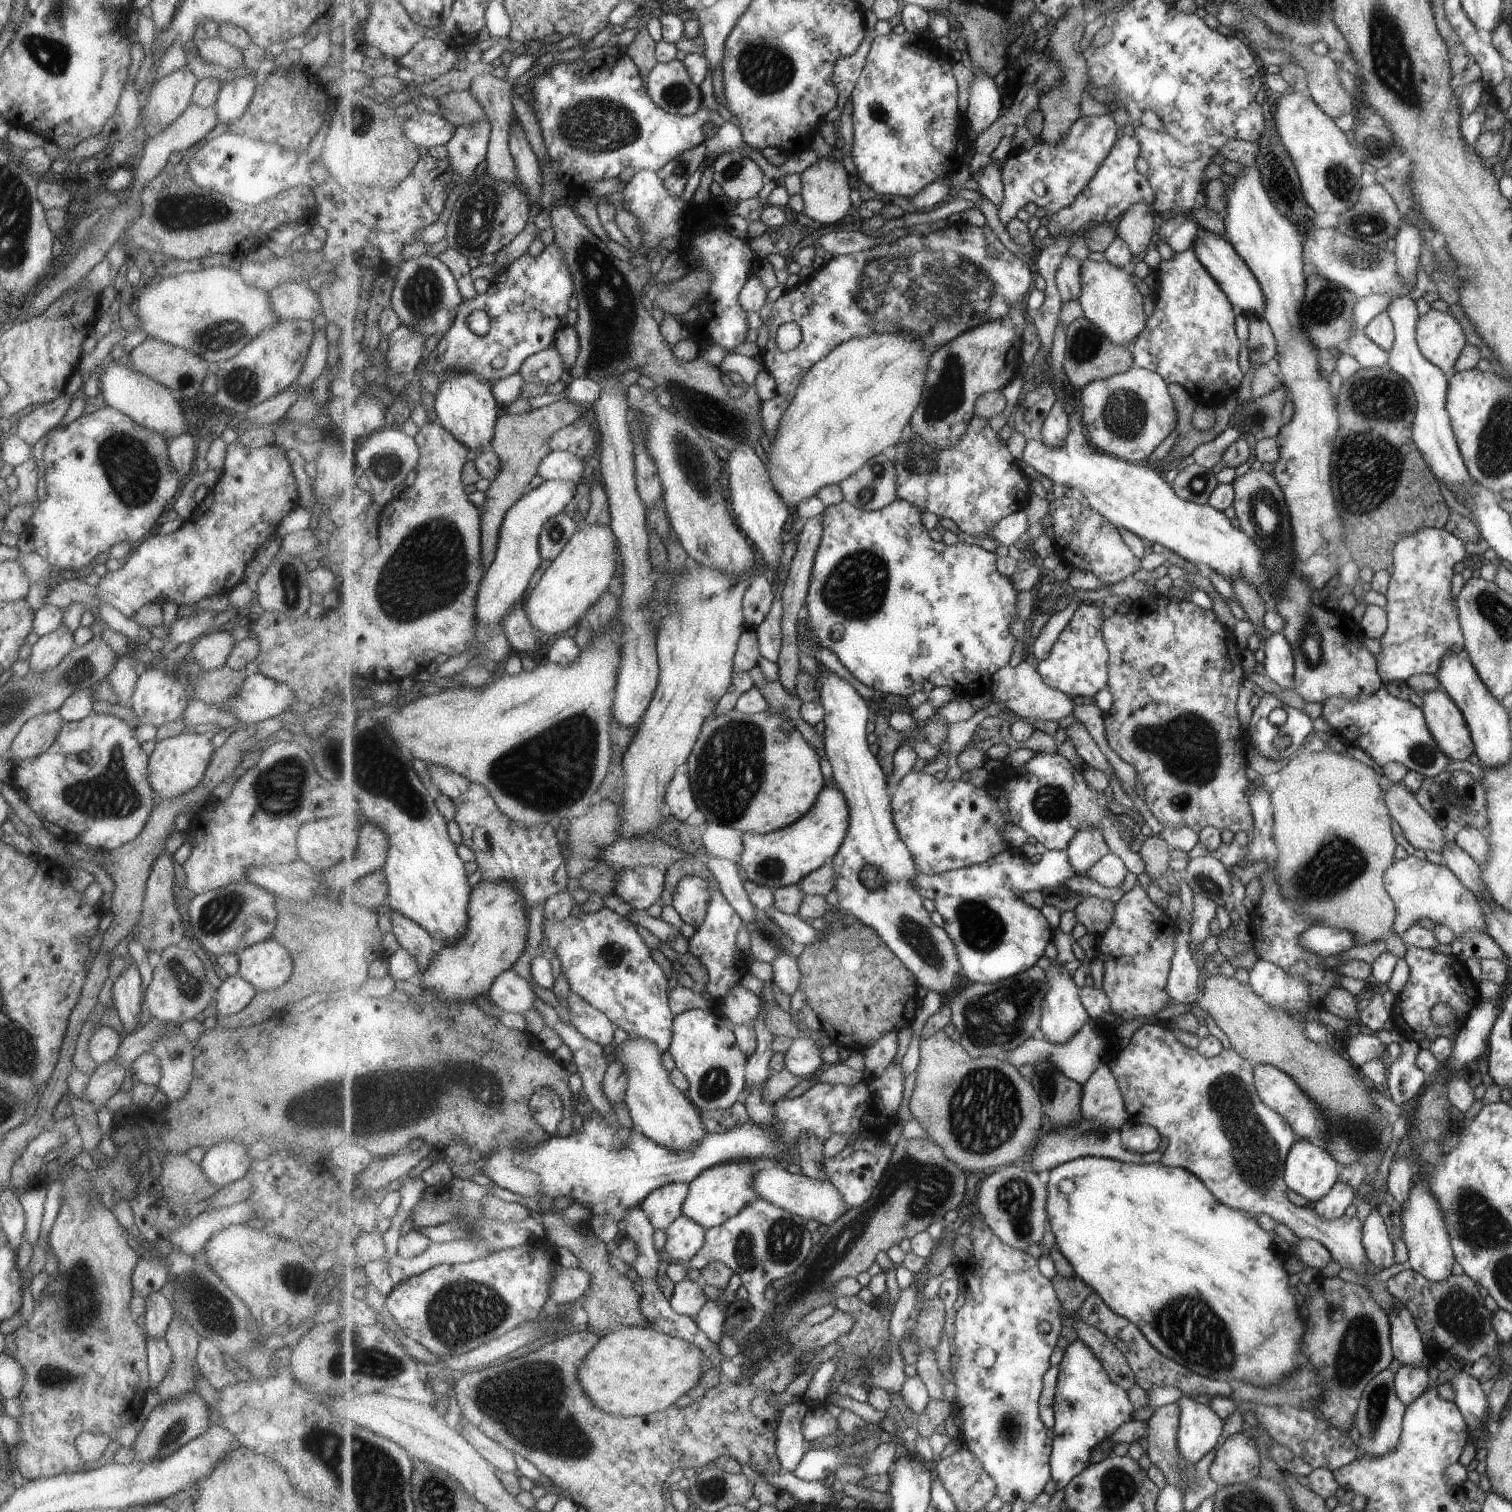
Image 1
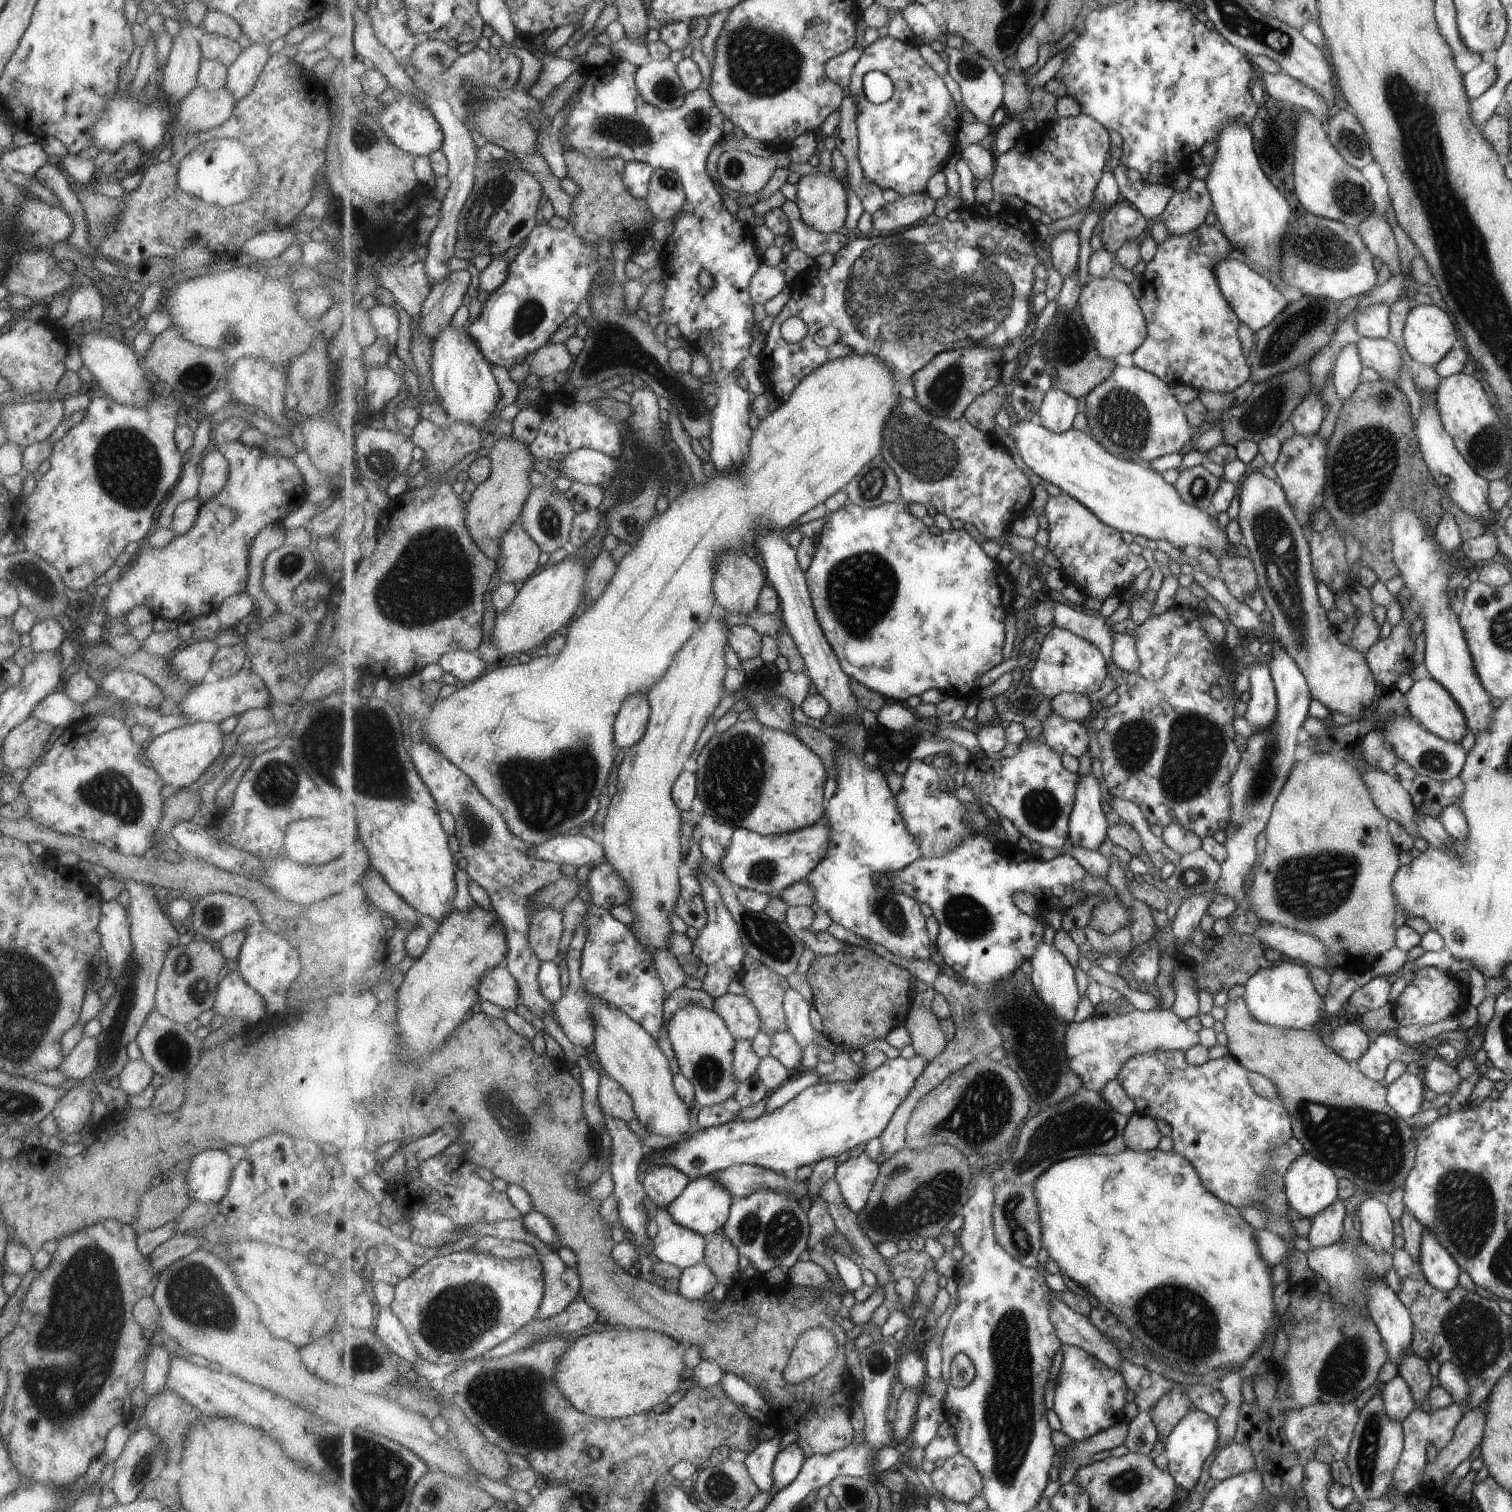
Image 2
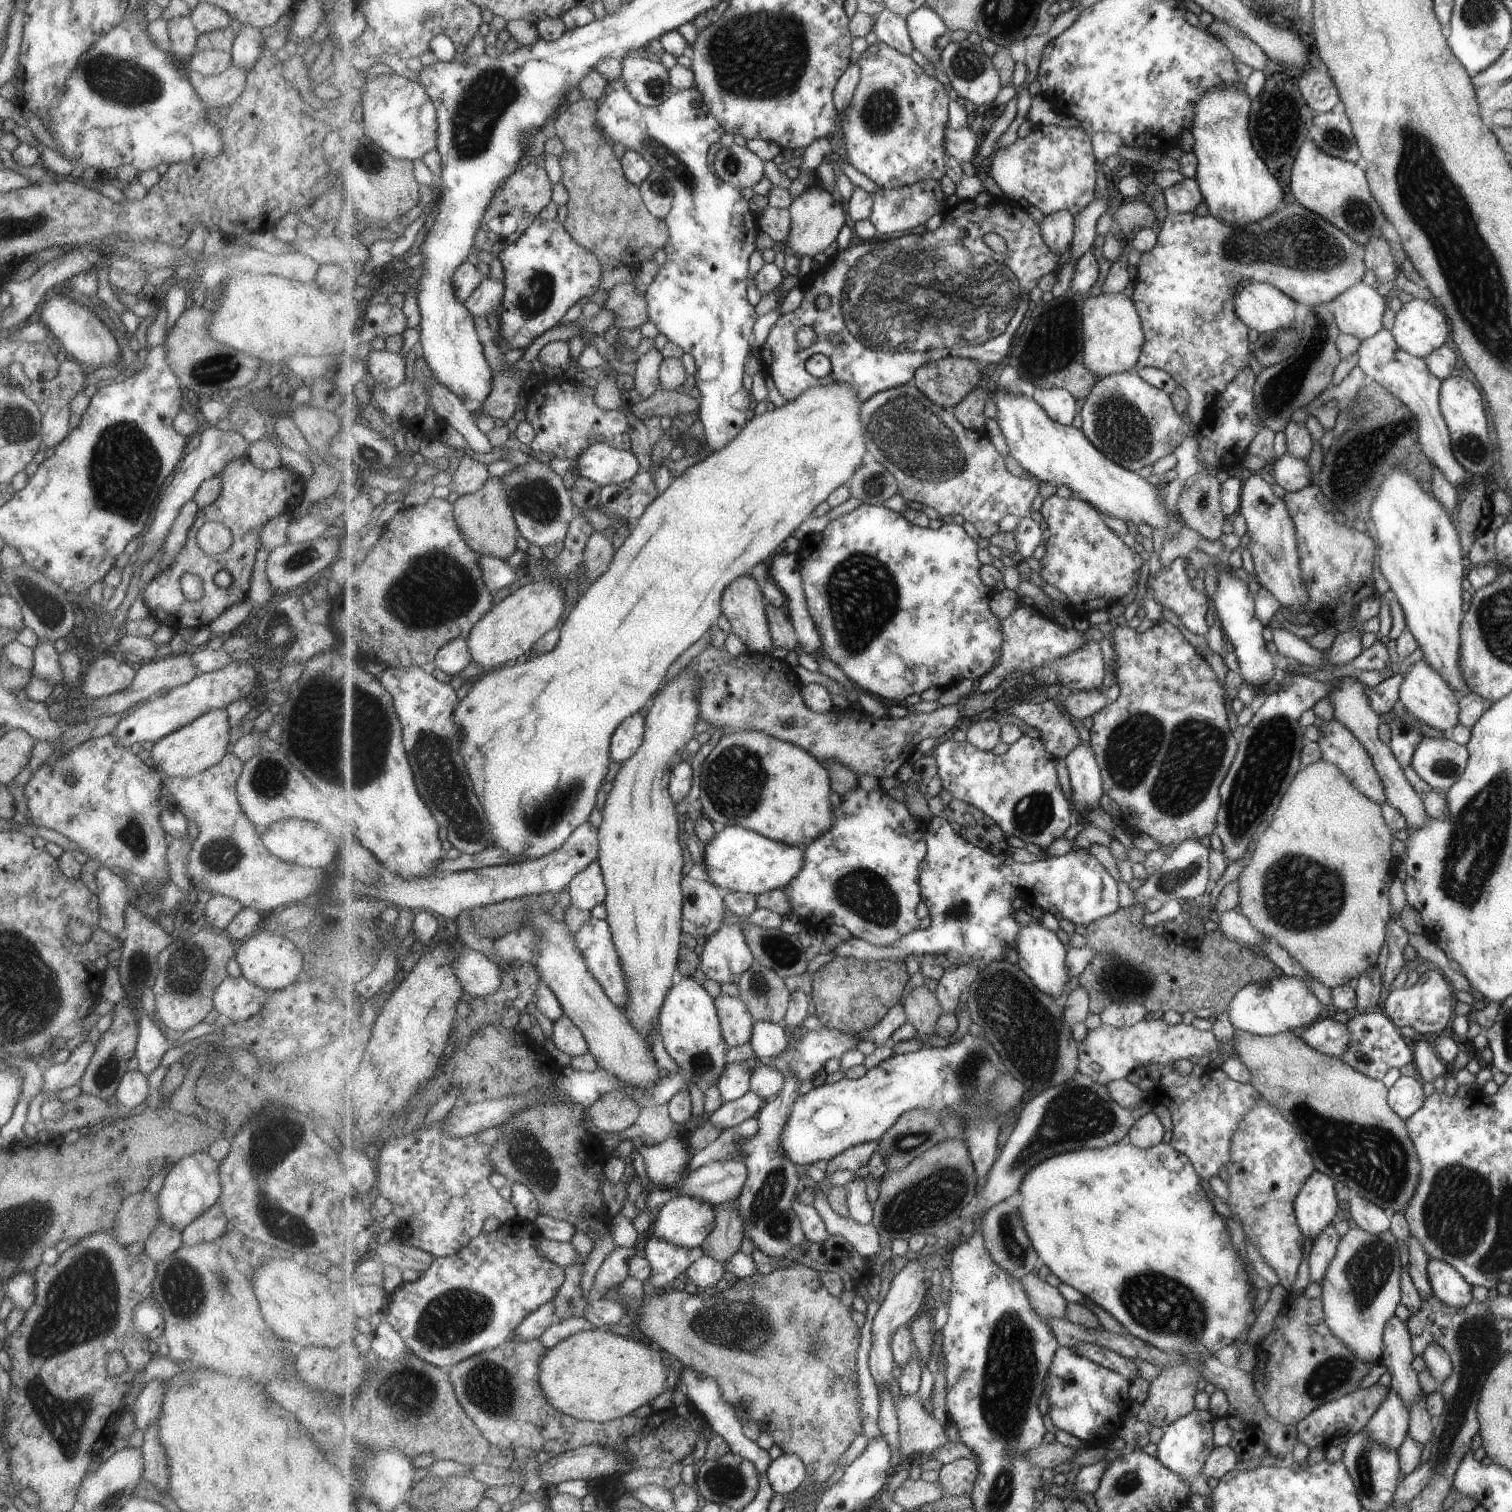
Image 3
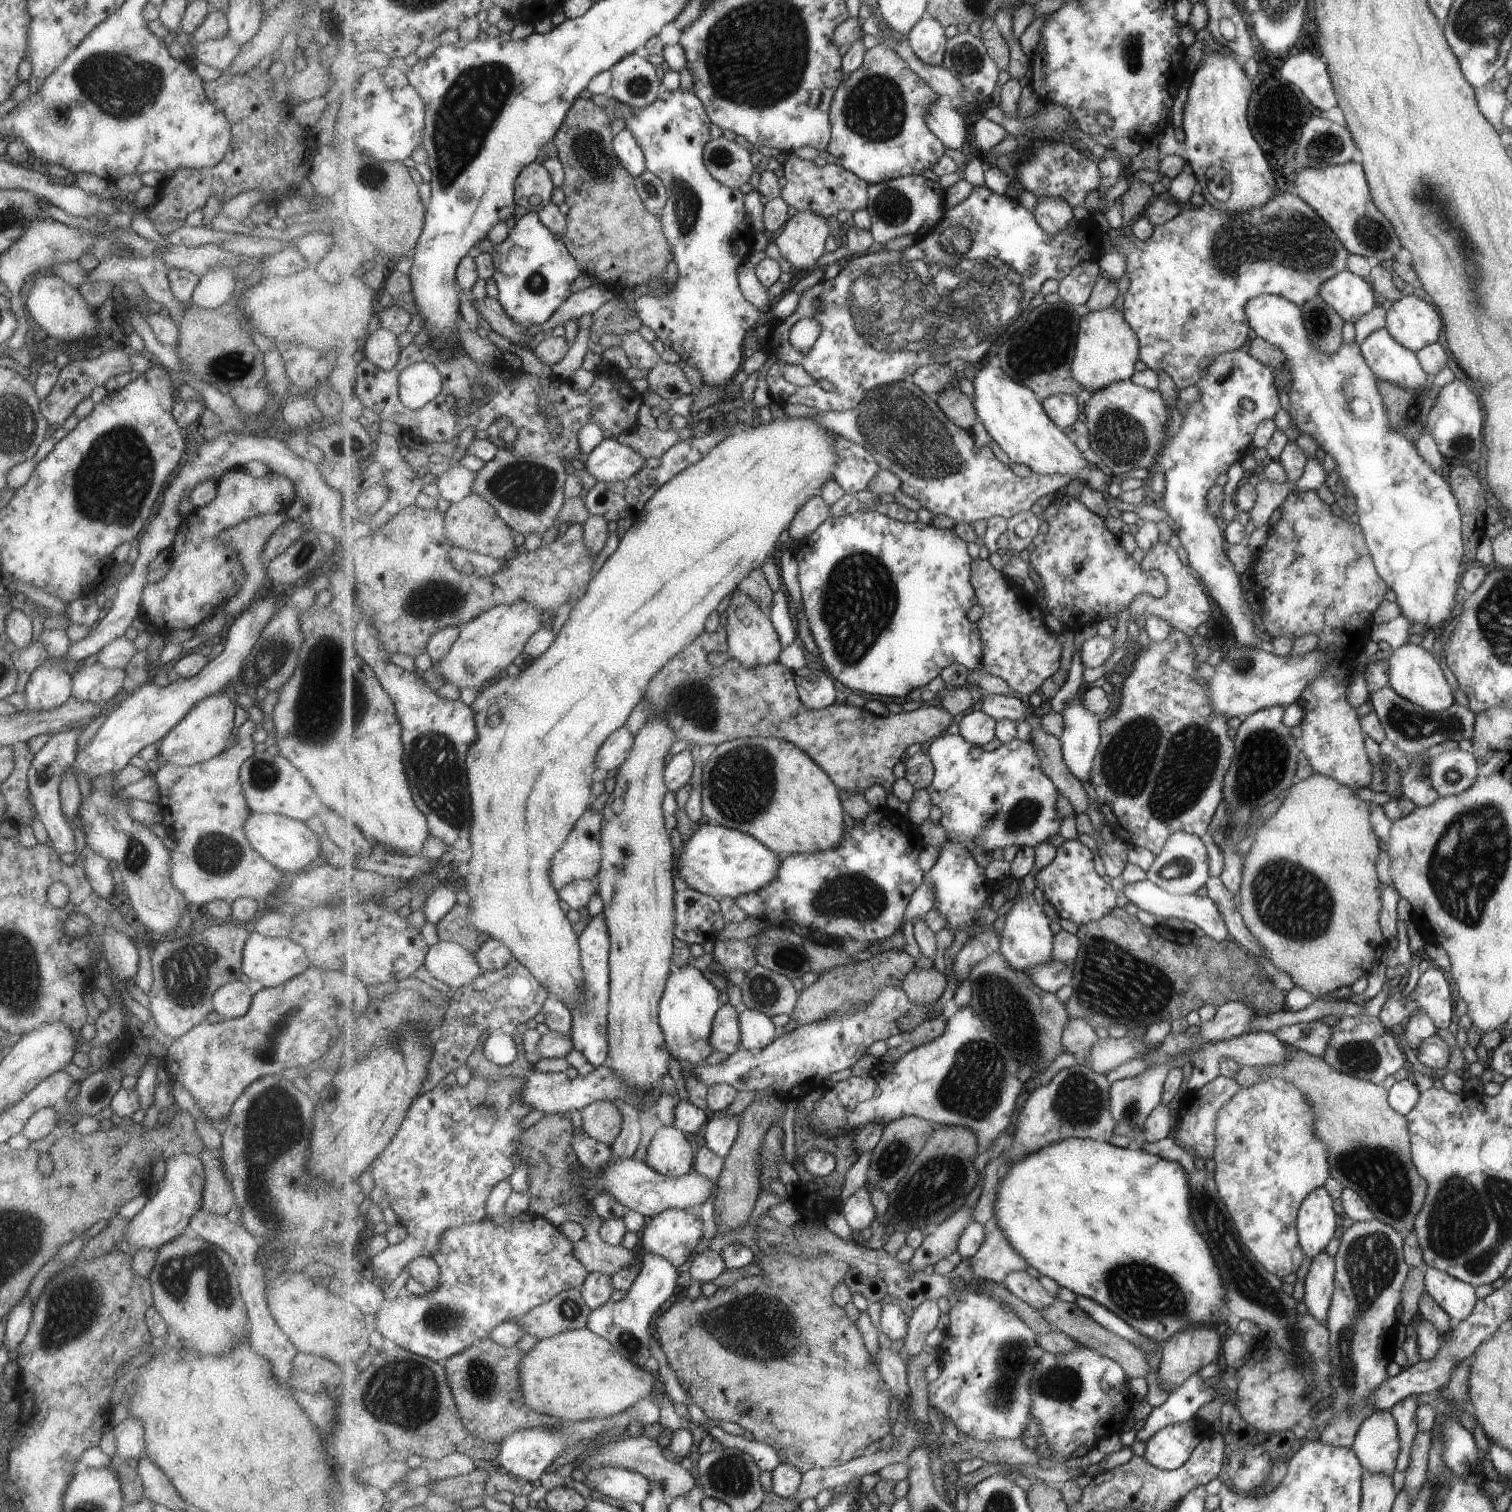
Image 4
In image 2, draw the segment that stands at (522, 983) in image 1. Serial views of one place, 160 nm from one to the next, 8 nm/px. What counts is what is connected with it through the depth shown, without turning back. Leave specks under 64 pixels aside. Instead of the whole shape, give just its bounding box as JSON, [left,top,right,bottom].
[478,964,521,1010]

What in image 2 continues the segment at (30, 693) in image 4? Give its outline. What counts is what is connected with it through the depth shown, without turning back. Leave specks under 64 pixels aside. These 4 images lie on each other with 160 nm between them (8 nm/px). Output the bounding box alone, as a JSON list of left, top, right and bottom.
[28,617,65,652]

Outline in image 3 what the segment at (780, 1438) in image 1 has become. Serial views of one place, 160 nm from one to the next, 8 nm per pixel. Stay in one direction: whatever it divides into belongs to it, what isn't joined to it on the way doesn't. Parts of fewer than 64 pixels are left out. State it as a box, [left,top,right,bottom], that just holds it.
[767,1452,809,1496]

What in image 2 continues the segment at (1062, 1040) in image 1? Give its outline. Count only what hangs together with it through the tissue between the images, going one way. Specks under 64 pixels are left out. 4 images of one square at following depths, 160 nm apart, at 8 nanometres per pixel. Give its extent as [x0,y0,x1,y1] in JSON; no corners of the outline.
[1030,942,1081,1025]

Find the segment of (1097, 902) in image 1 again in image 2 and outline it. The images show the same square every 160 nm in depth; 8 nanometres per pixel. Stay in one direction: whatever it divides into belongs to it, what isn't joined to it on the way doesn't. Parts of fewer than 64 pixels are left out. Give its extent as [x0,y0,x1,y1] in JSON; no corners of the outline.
[1089,899,1131,934]

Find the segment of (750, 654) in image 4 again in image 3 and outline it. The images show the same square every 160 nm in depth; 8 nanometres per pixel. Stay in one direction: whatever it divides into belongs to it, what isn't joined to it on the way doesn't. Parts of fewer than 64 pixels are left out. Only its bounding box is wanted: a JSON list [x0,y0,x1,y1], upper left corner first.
[722,573,775,654]

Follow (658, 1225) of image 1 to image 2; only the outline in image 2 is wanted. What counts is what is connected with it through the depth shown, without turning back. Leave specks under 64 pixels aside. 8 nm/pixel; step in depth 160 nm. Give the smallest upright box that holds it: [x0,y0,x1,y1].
[643,1167,690,1212]

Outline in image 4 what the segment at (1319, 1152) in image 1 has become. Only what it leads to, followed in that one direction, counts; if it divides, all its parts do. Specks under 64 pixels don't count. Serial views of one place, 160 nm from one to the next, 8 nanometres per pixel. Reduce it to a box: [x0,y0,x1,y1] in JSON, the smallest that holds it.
[1297,1185,1335,1258]

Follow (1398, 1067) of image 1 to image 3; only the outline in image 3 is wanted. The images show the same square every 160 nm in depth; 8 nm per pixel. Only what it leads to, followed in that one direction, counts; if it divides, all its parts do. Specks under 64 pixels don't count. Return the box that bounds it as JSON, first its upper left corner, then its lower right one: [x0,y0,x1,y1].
[1386,1075,1425,1118]

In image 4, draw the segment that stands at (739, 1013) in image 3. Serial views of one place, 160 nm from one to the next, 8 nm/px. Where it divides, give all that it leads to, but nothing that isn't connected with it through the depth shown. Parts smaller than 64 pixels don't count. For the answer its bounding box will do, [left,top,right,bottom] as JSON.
[710,1003,742,1055]

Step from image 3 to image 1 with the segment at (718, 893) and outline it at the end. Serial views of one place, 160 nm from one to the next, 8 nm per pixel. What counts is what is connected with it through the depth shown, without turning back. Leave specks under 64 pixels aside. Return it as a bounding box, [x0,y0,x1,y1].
[672,876,711,929]

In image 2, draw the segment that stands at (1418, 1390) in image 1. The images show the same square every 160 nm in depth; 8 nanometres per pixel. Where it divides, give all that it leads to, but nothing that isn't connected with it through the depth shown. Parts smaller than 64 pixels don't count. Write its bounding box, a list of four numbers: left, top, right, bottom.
[1380,1374,1417,1422]

